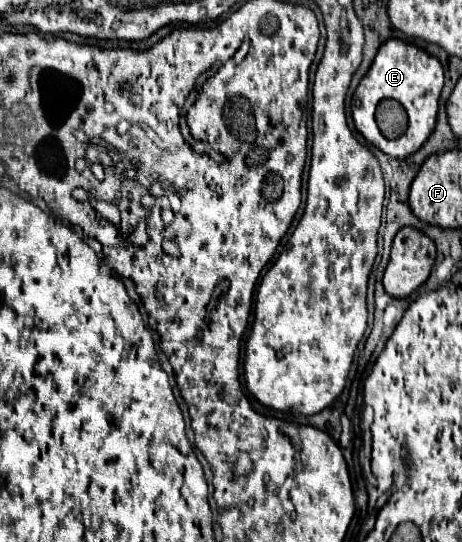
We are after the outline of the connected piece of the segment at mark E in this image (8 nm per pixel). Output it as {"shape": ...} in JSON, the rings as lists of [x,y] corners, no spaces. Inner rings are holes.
{"shape":[[[391,38],[391,40],[381,44],[369,72],[365,74],[365,78],[357,86],[355,94],[359,96],[361,106],[359,106],[359,110],[353,112],[355,128],[363,134],[363,138],[367,142],[377,146],[387,156],[393,156],[397,160],[407,158],[421,148],[421,144],[427,140],[427,136],[431,134],[431,130],[435,126],[441,88],[443,88],[443,66],[441,66],[441,62],[435,56],[427,54],[425,50],[421,50],[413,44]],[[385,98],[401,100],[407,108],[409,126],[407,126],[405,134],[399,136],[397,140],[387,140],[375,124],[375,106],[379,100],[385,100]]]}

